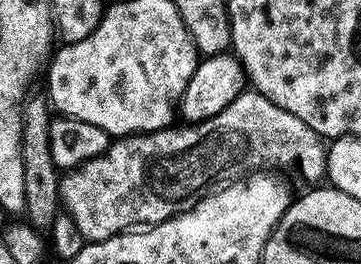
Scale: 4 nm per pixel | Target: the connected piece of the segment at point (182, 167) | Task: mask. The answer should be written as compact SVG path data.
M245 89L222 113L204 119L201 123L188 123L179 127L173 125L163 131L145 131L139 135L125 135L109 142L108 150L96 159L87 159L84 163L63 172L60 182L60 203L72 223L80 230L80 236L86 241L101 243L129 229L141 225L155 225L181 215L184 211L196 206L213 186L215 179L232 174L236 177L239 171L251 172L260 169L263 163L280 163L284 158L292 161L300 147L304 158L304 171L310 178L321 178L322 151L316 148L317 136L294 113L286 113L274 105L265 95L259 95L254 89Z

